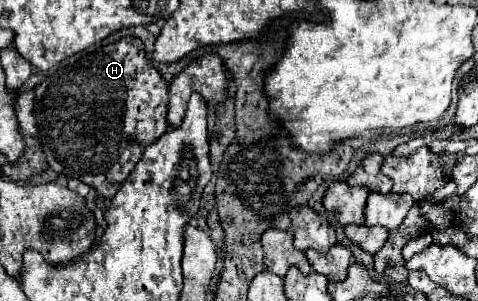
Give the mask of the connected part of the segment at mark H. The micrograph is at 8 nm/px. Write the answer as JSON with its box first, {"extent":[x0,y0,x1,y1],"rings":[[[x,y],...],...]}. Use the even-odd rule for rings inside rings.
{"extent":[35,36,167,200],"rings":[[[127,36],[109,46],[97,46],[89,52],[75,54],[63,60],[35,88],[35,116],[39,128],[39,144],[47,156],[51,170],[77,178],[97,190],[99,196],[111,200],[125,178],[143,156],[145,146],[159,140],[167,132],[167,82],[147,62],[145,46],[139,38]]]}

